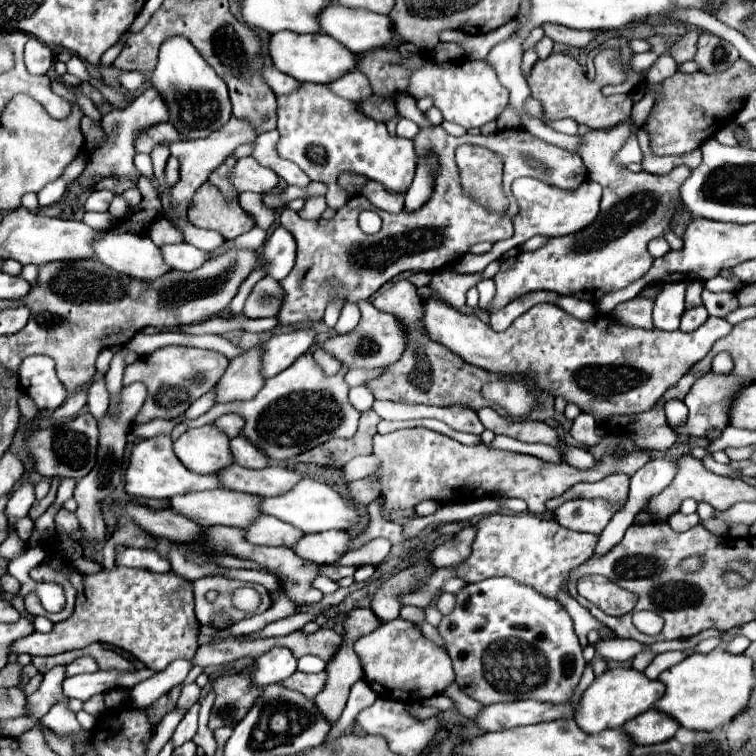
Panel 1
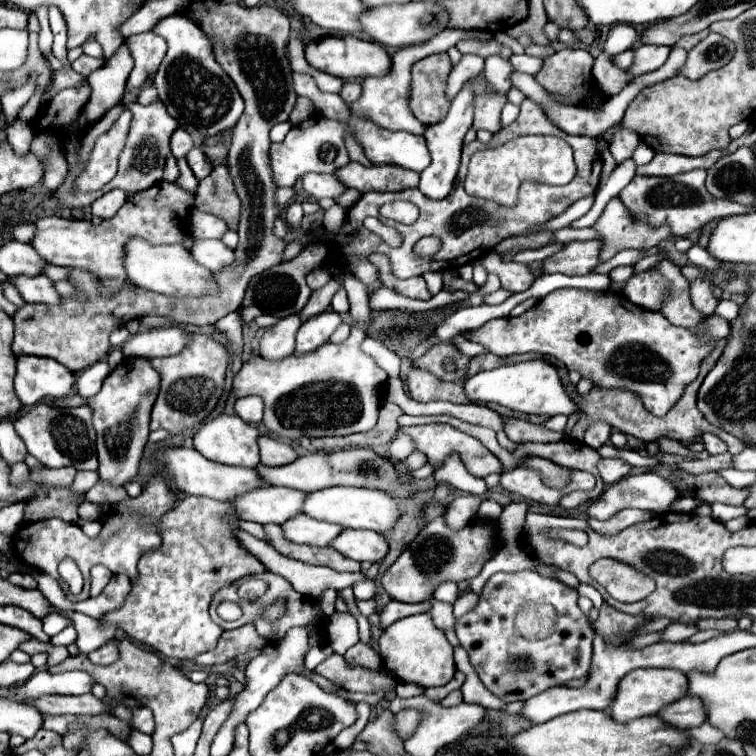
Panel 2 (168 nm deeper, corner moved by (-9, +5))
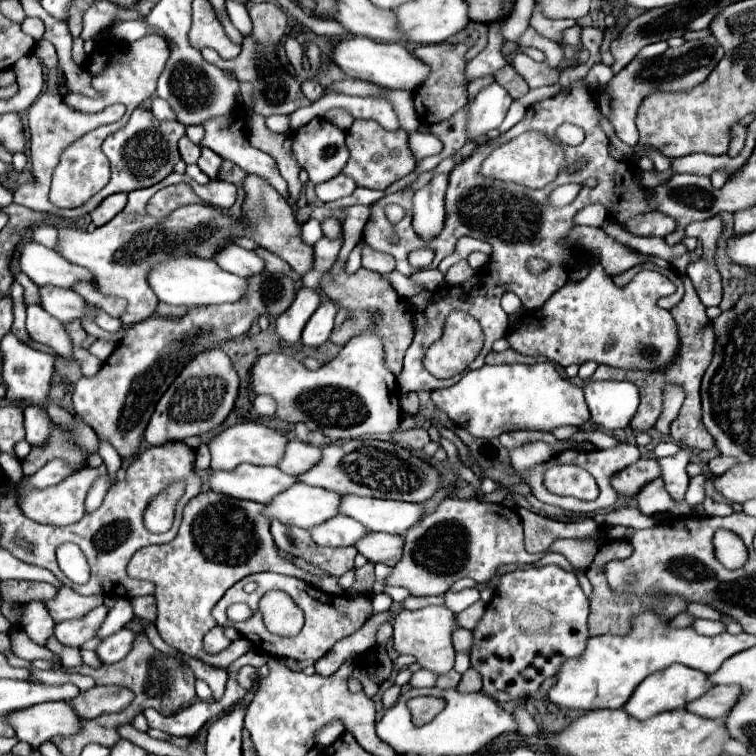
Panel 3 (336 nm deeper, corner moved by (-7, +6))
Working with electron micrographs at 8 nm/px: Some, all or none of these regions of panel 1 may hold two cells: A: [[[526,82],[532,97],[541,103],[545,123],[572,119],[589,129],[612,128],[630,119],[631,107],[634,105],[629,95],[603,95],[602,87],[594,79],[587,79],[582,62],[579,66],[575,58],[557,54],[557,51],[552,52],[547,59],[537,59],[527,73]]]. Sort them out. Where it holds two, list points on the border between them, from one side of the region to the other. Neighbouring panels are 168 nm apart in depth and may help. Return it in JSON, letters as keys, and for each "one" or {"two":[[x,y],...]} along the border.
{"A":"one"}

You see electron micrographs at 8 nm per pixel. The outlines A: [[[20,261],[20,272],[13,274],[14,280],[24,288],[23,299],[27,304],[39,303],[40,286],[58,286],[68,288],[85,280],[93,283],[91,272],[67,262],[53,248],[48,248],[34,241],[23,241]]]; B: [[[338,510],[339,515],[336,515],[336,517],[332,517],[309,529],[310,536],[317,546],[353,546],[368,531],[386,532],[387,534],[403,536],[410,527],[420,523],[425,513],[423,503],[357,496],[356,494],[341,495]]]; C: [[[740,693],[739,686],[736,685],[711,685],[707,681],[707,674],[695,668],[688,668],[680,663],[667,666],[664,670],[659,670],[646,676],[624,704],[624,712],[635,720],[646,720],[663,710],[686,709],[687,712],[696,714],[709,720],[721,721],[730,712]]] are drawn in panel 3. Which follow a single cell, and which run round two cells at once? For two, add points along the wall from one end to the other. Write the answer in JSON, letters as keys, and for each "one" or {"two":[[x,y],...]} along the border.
{"A":{"two":[[20,271],[30,279],[38,287]]},"B":{"two":[[339,515],[346,515],[359,521],[368,530]]},"C":{"two":[[713,687],[695,697],[685,708]]}}

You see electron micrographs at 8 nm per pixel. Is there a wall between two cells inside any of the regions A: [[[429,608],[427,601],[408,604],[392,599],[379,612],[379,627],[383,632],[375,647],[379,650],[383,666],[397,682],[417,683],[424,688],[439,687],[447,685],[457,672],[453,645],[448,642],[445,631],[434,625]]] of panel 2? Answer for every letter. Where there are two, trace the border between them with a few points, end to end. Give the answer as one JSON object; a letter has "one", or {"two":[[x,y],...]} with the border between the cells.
{"A":{"two":[[428,612],[403,616],[394,620],[383,629]]}}

